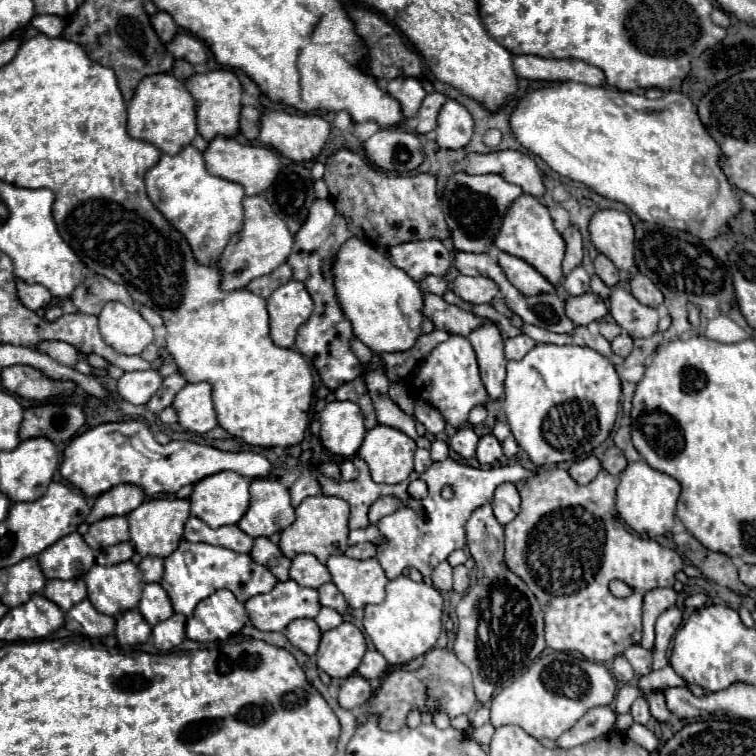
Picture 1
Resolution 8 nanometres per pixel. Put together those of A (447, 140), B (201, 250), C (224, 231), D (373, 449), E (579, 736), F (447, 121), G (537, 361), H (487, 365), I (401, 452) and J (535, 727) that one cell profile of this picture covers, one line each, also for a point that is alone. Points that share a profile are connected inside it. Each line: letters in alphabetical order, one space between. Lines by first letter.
A F
B C
D I
E
G
H
J

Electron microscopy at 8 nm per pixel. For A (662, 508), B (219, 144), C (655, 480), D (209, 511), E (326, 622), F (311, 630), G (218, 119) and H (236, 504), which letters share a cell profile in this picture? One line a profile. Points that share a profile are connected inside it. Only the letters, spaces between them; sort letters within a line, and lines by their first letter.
A C
B
D H
E
F
G

